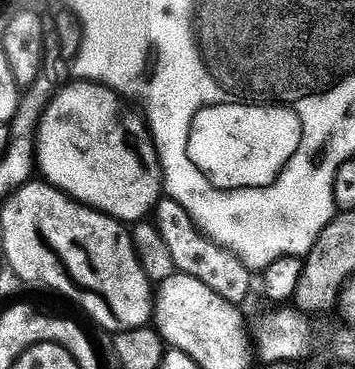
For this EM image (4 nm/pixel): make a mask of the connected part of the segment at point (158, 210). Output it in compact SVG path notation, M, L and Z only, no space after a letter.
M169 198L159 199L154 206L152 222L160 230L164 243L172 253L175 273L183 276L191 276L200 282L204 282L209 288L214 288L216 294L232 302L233 304L245 305L245 300L250 296L250 287L256 284L252 277L252 270L244 266L238 256L233 256L226 248L221 248L206 233L198 229L198 224L180 206L180 202Z

